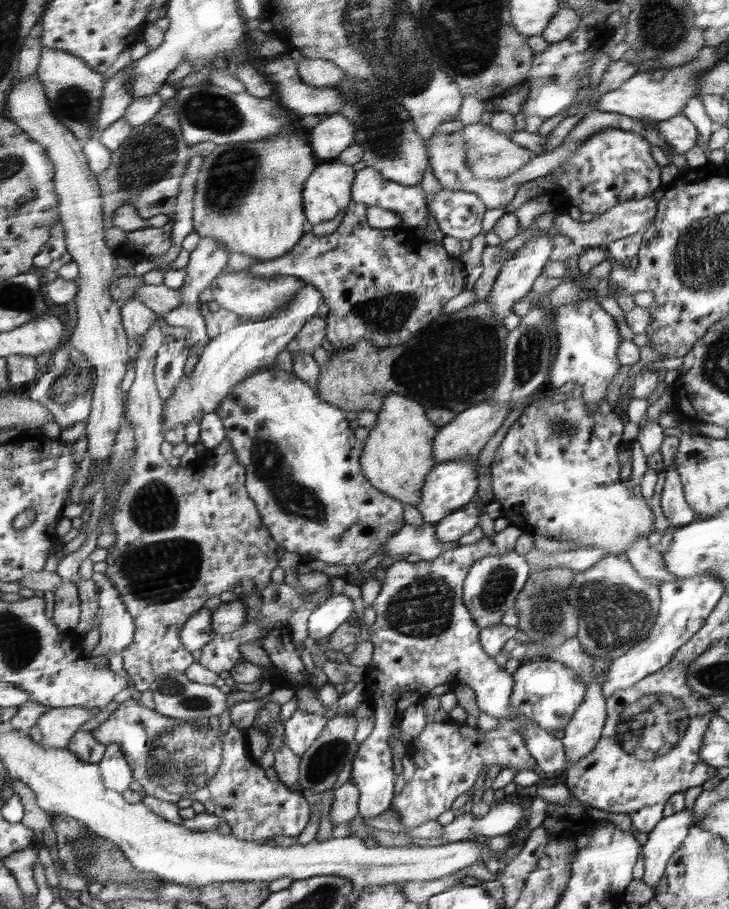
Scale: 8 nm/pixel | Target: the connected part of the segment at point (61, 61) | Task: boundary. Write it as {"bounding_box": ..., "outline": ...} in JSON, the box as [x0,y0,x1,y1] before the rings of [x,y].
{"bounding_box":[36,47,106,141],"outline":[[[42,47],[36,74],[44,86],[46,96],[49,97],[49,104],[62,124],[65,124],[66,128],[69,128],[80,141],[98,136],[92,127],[100,111],[106,77],[89,68],[82,57],[74,56],[66,50],[50,47]]]}

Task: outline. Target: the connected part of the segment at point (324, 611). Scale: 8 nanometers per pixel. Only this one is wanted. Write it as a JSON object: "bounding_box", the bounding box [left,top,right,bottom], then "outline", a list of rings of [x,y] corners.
{"bounding_box":[307,595,355,639],"outline":[[[336,595],[315,608],[309,616],[307,631],[314,639],[326,638],[340,624],[355,619],[354,602],[346,595]]]}

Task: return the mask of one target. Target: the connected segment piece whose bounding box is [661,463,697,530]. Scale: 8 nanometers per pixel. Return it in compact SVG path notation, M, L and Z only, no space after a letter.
M673 463L665 470L665 482L662 488L661 507L668 518L670 529L690 524L696 519L696 511L684 498L683 484Z

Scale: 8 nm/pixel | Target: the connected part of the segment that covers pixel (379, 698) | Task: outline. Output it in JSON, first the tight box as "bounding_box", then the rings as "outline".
{"bounding_box":[348,525,567,819],"outline":[[[508,525],[504,530],[495,532],[492,537],[484,536],[475,544],[467,546],[458,545],[456,548],[442,552],[432,561],[421,560],[417,563],[406,561],[406,558],[394,562],[386,567],[384,581],[380,591],[371,607],[376,612],[375,622],[370,626],[365,626],[370,634],[370,642],[373,644],[373,657],[368,666],[366,678],[367,701],[372,704],[373,729],[368,738],[358,745],[358,751],[352,760],[353,768],[351,778],[348,782],[354,782],[360,790],[358,802],[359,815],[361,819],[377,818],[391,809],[394,799],[395,774],[392,755],[392,748],[389,744],[391,736],[398,738],[402,736],[400,730],[400,718],[406,708],[416,703],[422,703],[433,692],[445,688],[466,683],[474,691],[476,704],[479,709],[494,716],[494,718],[504,717],[504,719],[518,719],[522,737],[527,742],[531,756],[537,760],[543,776],[561,776],[567,768],[567,757],[565,746],[552,733],[540,728],[538,724],[532,724],[528,718],[522,718],[514,708],[510,708],[510,695],[513,694],[514,676],[504,669],[490,657],[486,650],[482,648],[480,632],[477,621],[470,614],[469,607],[464,603],[464,582],[469,574],[470,567],[478,559],[486,556],[504,556],[515,550],[518,537],[523,534],[523,530],[514,525]]]}

